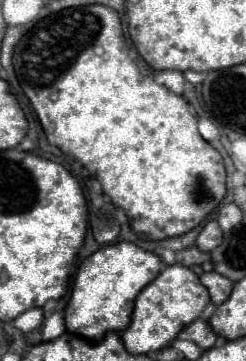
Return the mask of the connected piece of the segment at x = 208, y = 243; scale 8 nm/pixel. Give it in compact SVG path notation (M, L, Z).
M211 219L211 221L203 227L203 231L199 233L199 237L197 237L195 243L197 243L197 247L199 247L201 251L209 253L209 251L213 251L213 249L221 243L221 239L223 239L221 227L219 227L217 219Z

